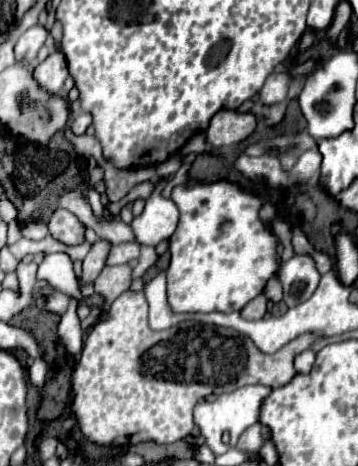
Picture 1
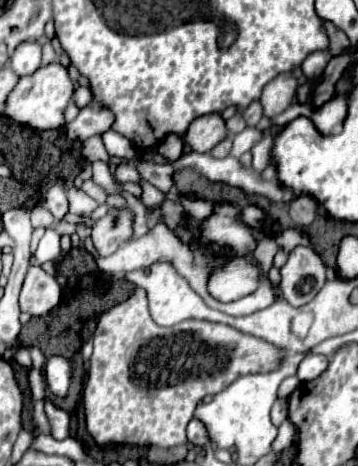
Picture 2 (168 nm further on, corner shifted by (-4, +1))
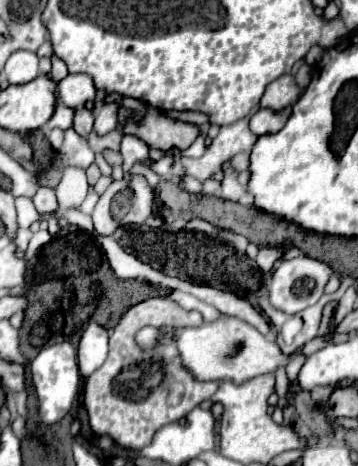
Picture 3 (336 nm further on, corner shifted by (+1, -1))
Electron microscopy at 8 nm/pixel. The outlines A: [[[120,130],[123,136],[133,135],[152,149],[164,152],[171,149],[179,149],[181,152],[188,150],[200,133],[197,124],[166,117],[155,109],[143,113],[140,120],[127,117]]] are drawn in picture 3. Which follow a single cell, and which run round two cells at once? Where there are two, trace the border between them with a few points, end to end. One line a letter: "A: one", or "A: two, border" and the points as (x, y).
A: one

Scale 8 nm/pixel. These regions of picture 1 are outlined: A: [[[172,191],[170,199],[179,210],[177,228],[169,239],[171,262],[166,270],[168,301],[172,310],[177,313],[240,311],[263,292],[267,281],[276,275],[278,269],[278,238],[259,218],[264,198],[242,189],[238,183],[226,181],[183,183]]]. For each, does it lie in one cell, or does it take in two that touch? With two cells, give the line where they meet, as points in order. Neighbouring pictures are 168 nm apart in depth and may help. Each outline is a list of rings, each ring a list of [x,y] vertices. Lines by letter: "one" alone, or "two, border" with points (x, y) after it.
A: one

